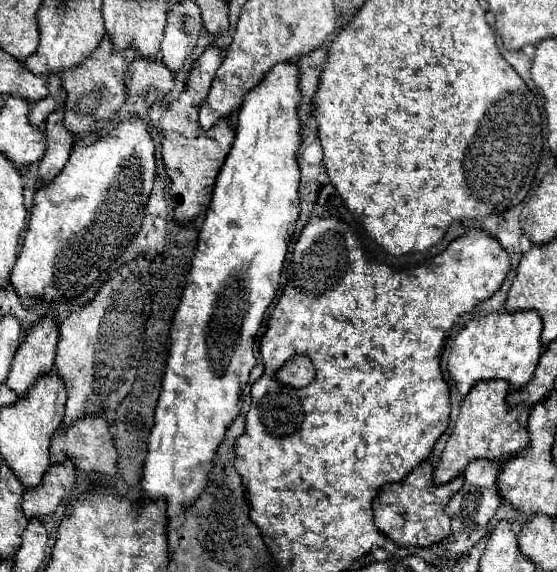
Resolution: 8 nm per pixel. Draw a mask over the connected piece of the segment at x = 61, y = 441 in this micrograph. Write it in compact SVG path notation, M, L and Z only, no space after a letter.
M103 412L89 414L85 418L79 418L71 426L61 426L51 438L51 462L57 464L59 456L69 458L77 466L77 470L83 474L97 470L97 472L107 474L107 476L115 476L117 474L117 468L115 468L117 454L115 454L113 436L109 432L109 420L105 418L105 414Z

